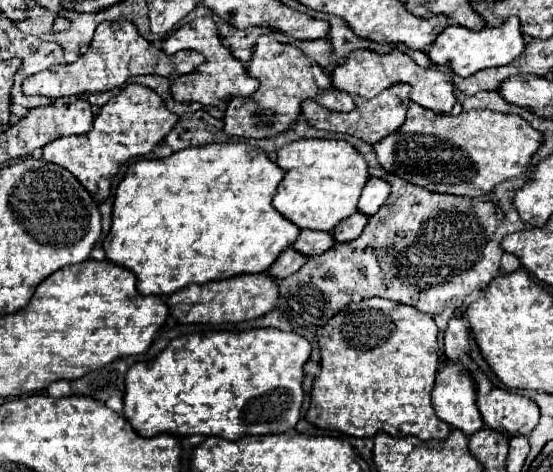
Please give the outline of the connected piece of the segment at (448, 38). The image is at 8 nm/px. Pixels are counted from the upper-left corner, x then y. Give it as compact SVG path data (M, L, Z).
M511 16L507 18L501 26L497 28L483 28L479 32L473 32L473 30L467 30L463 26L447 26L437 38L435 42L431 44L431 50L429 50L429 60L433 64L445 64L449 66L455 74L467 78L479 70L485 70L485 68L495 68L495 66L505 66L505 64L511 64L517 56L521 56L525 48L525 42L523 42L523 34L519 30L519 18Z

